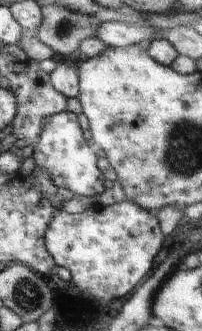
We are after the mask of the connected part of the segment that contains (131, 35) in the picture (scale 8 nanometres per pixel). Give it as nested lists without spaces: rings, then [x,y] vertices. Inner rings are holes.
[[[107,21],[99,25],[96,37],[100,38],[107,47],[128,48],[138,45],[156,30],[156,27],[145,28],[121,21]]]

